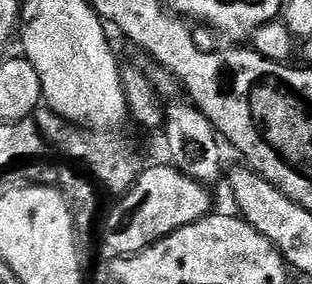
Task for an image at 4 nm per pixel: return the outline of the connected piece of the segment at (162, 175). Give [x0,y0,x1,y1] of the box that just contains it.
[104,164,214,256]

